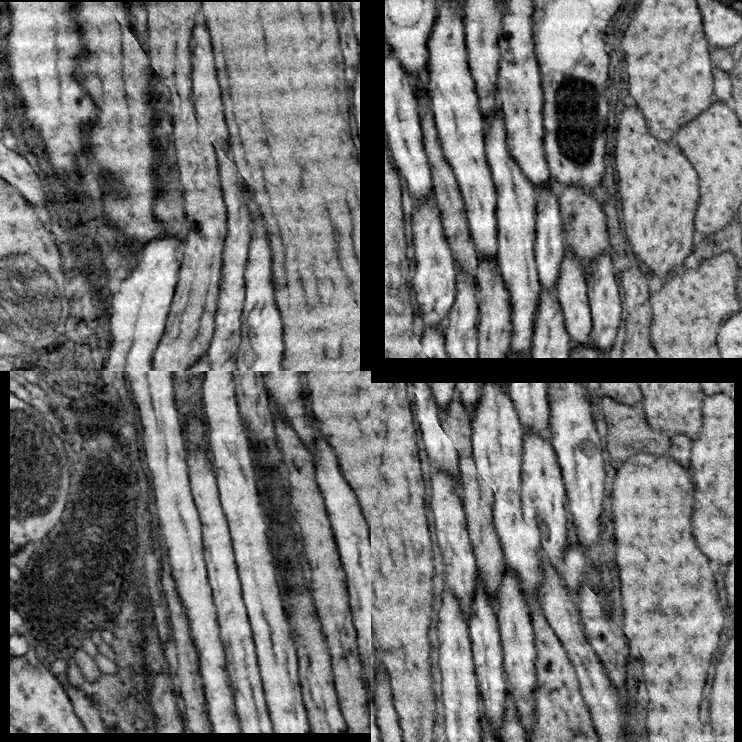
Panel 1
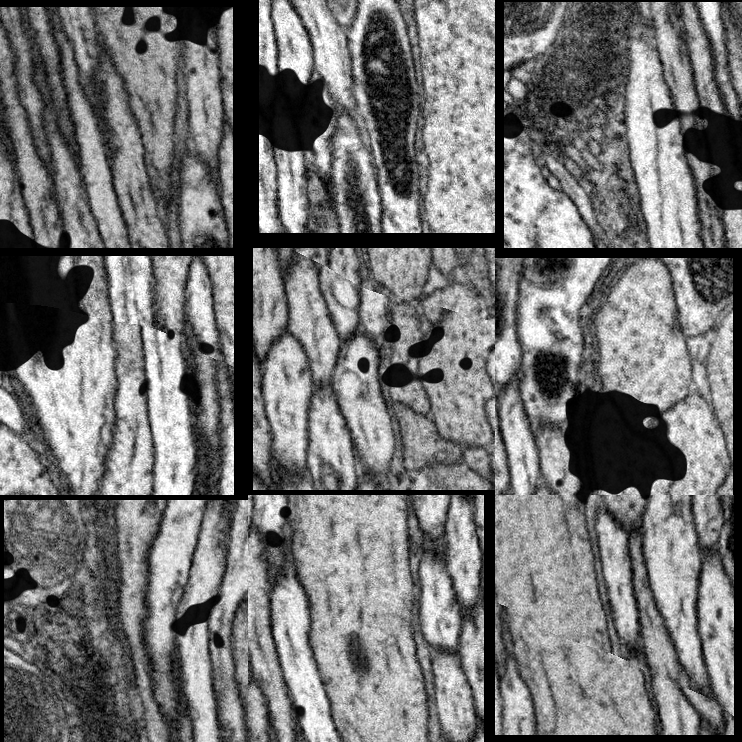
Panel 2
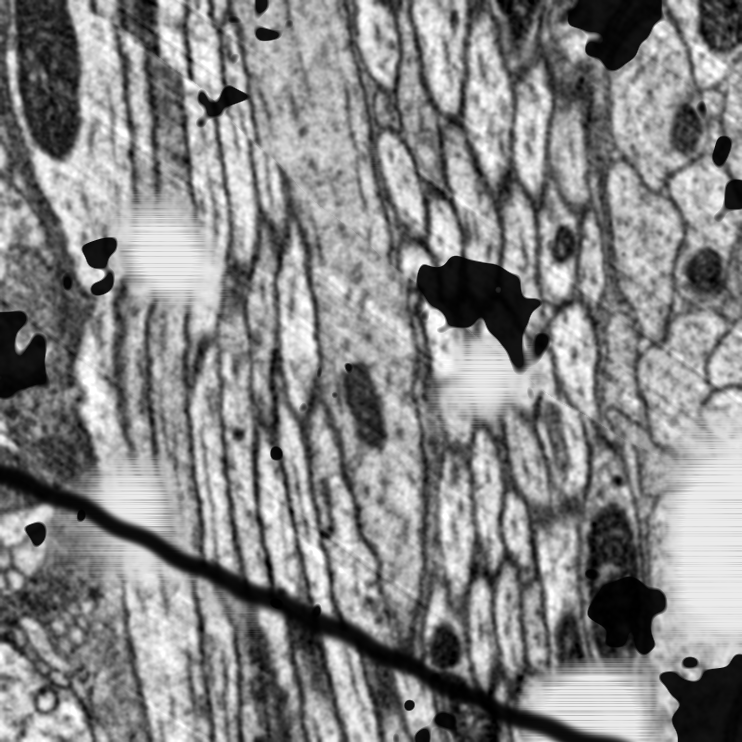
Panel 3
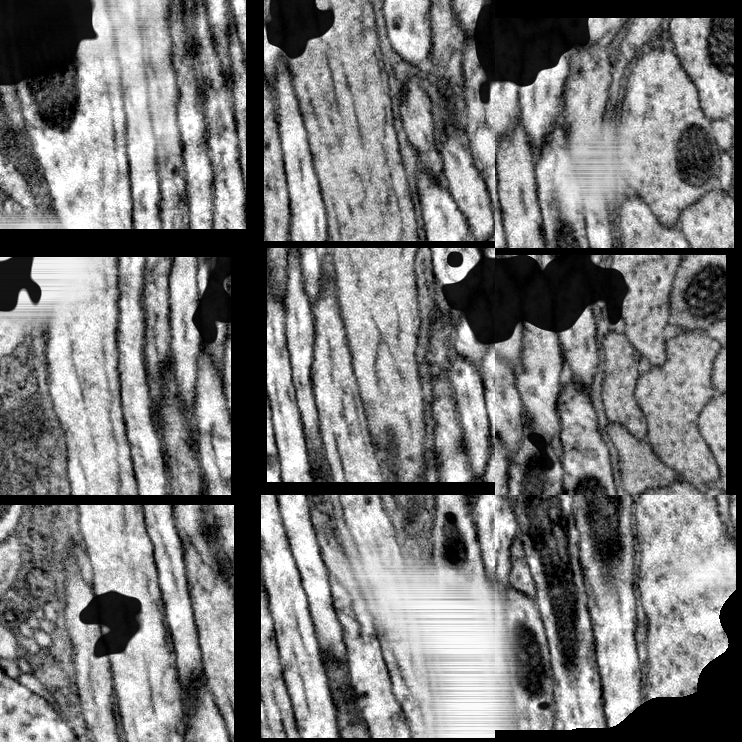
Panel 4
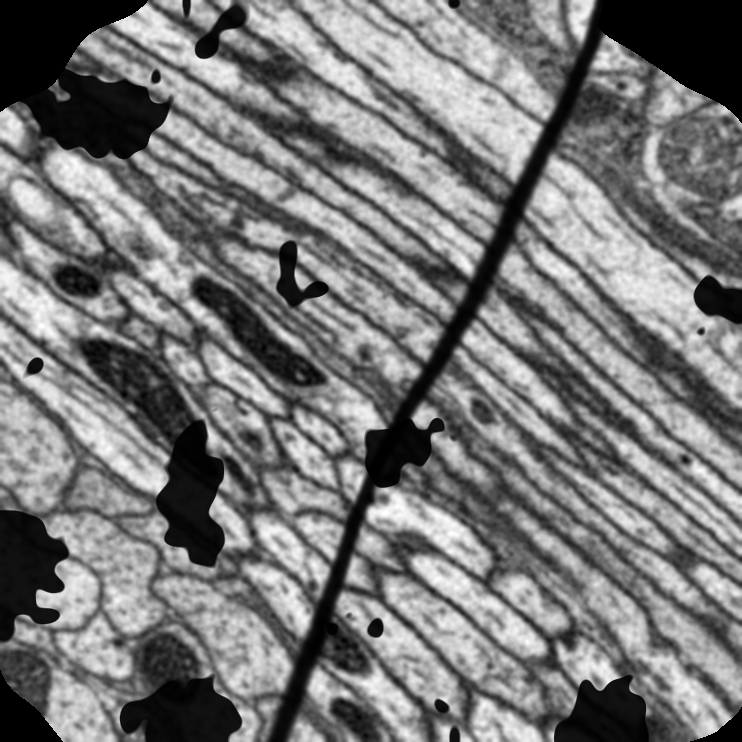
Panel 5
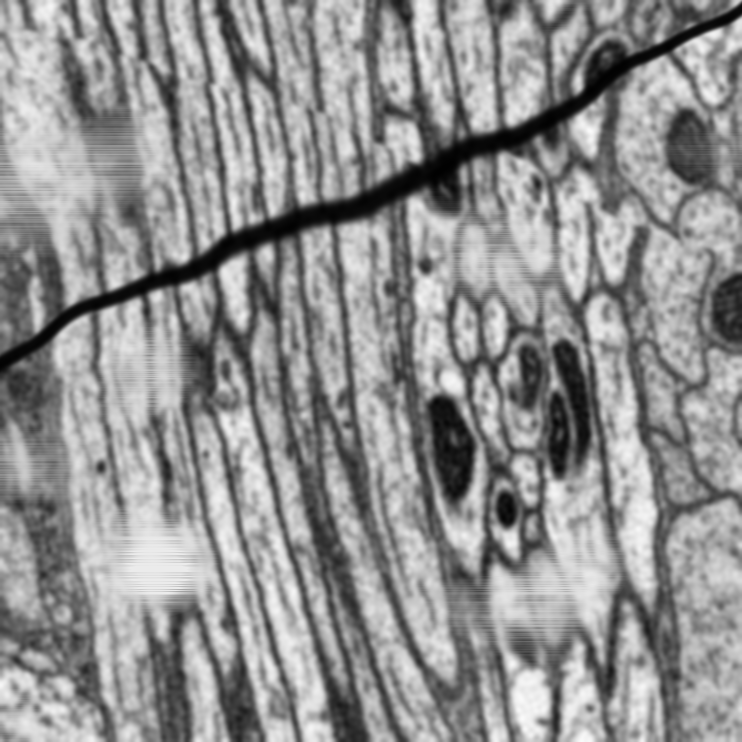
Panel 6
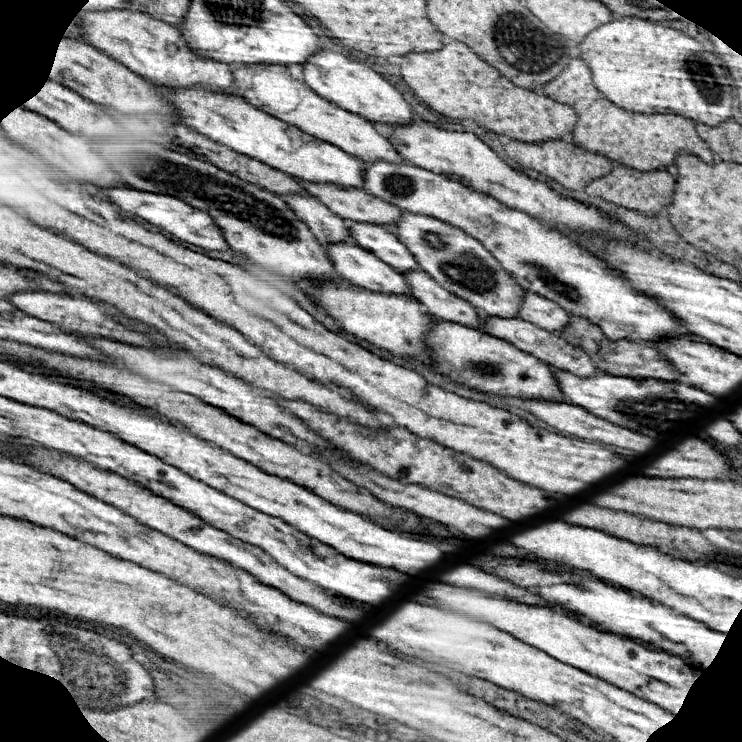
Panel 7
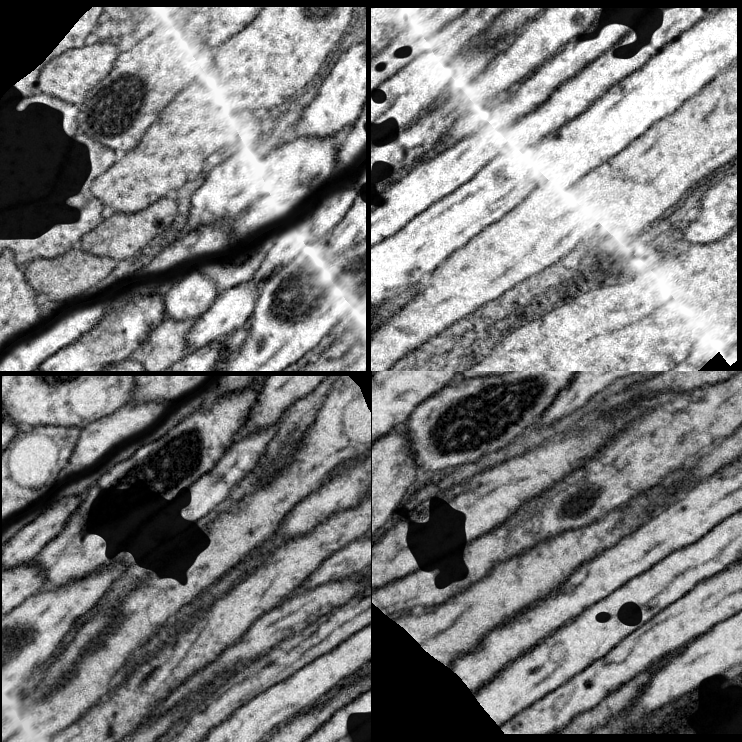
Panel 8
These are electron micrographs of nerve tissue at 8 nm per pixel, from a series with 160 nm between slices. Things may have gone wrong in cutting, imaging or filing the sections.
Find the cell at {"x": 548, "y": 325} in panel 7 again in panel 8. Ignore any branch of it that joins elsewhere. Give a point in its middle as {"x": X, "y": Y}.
{"x": 197, "y": 292}

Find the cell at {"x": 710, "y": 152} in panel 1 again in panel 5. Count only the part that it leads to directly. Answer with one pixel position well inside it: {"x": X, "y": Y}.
{"x": 173, "y": 666}

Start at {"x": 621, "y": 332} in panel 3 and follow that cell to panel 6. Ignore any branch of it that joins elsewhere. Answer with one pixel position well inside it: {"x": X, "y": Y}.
{"x": 660, "y": 401}

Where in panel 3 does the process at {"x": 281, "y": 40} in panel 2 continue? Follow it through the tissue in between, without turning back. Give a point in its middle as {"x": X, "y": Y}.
{"x": 516, "y": 525}

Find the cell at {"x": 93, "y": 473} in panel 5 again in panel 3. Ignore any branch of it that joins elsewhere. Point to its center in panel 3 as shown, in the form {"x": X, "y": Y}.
{"x": 659, "y": 472}

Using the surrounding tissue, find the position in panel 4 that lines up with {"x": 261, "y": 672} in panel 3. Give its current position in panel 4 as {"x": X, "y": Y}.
{"x": 227, "y": 697}

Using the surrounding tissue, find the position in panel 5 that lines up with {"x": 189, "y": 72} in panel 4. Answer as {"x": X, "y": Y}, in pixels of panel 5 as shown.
{"x": 684, "y": 460}

